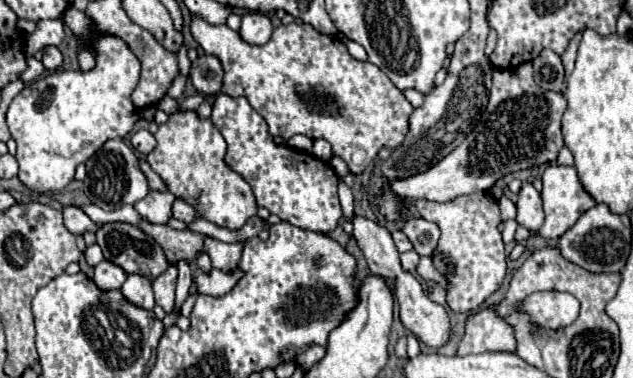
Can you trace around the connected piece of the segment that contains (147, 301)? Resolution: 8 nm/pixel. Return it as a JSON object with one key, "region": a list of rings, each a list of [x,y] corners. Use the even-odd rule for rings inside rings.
{"region":[[[131,273],[127,277],[125,285],[121,287],[121,293],[125,295],[125,299],[129,299],[137,307],[153,309],[153,305],[155,305],[151,281],[145,281],[145,277],[141,277],[139,273]]]}

